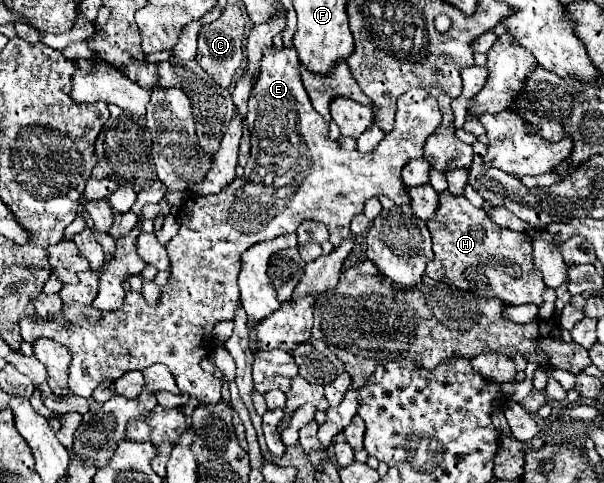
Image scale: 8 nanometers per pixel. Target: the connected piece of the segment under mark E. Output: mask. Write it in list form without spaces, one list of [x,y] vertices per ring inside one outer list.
[[[286,46],[264,48],[258,80],[248,100],[246,126],[252,134],[252,152],[248,164],[244,166],[244,176],[240,178],[240,182],[228,184],[228,188],[224,188],[218,194],[190,196],[182,204],[178,212],[180,230],[166,246],[172,274],[158,302],[154,306],[148,306],[140,292],[130,290],[126,292],[122,308],[114,312],[102,312],[96,310],[94,306],[84,304],[64,304],[58,316],[42,318],[38,314],[32,314],[22,318],[20,320],[22,340],[34,344],[38,338],[48,338],[68,348],[72,354],[68,368],[70,390],[72,394],[82,398],[90,398],[94,388],[104,380],[118,380],[130,370],[144,370],[160,362],[168,366],[168,370],[174,374],[180,394],[188,394],[190,398],[196,398],[204,406],[218,404],[222,384],[218,378],[214,378],[212,372],[204,372],[200,368],[200,360],[212,352],[212,330],[216,322],[232,320],[240,304],[238,292],[238,272],[242,270],[240,254],[246,252],[246,248],[250,248],[252,244],[258,244],[260,240],[270,240],[280,234],[296,232],[298,224],[304,220],[324,222],[330,230],[330,242],[338,246],[344,238],[352,236],[350,220],[362,212],[364,202],[368,198],[384,194],[394,204],[408,204],[410,196],[406,192],[400,172],[406,162],[422,156],[422,146],[426,138],[438,128],[440,118],[442,114],[438,110],[434,96],[430,96],[422,88],[412,88],[398,98],[394,130],[384,136],[378,148],[374,148],[370,154],[358,154],[356,150],[346,152],[340,148],[338,142],[328,138],[328,122],[310,104],[310,98],[300,80],[300,62],[296,52]]]

